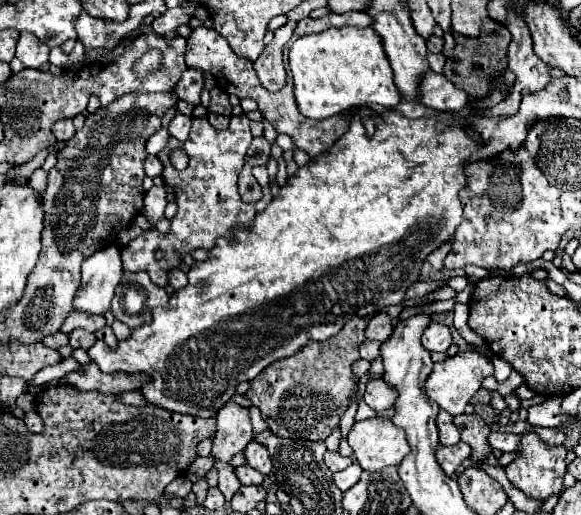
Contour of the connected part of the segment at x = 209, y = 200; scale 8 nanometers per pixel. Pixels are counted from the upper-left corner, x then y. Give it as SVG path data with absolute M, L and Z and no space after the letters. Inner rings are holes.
M245 114L231 116L231 124L227 130L219 132L211 128L207 118L193 118L193 128L187 138L187 142L179 142L173 136L169 136L167 146L157 154L157 158L163 164L161 178L165 184L169 184L175 192L177 202L177 214L171 222L169 234L159 234L157 230L143 232L139 238L135 238L129 246L121 250L123 268L127 272L141 272L145 270L151 280L159 286L167 286L167 270L177 268L183 254L189 254L197 248L211 250L215 246L217 238L231 236L231 228L235 226L247 226L253 222L257 210L263 210L271 200L271 188L269 188L269 174L265 166L255 166L253 176L257 178L259 186L265 190L265 196L255 204L241 202L241 196L237 192L237 176L245 164L245 152L251 144L253 136L249 130L249 118ZM173 150L185 150L189 154L189 166L187 170L179 172L169 162L169 152ZM161 250L163 258L155 258L155 252Z

